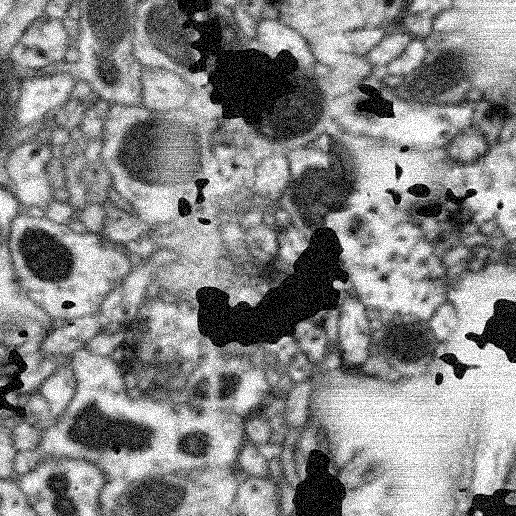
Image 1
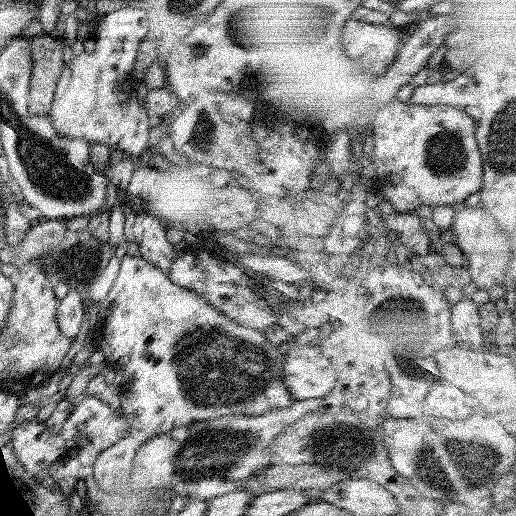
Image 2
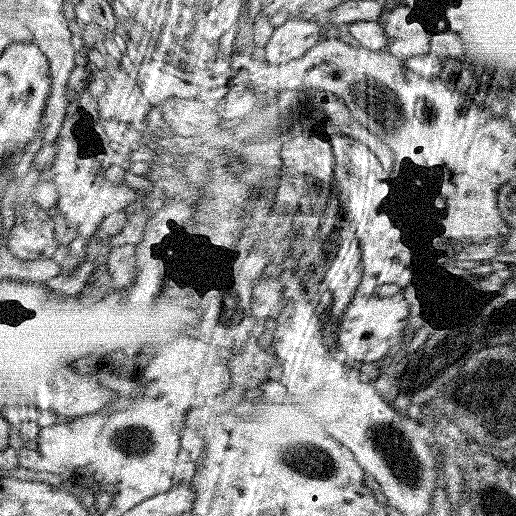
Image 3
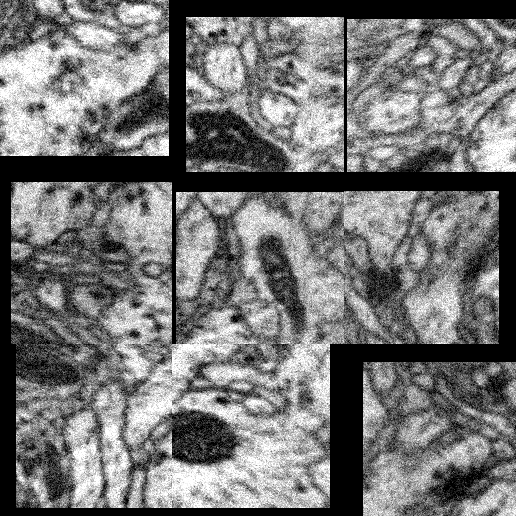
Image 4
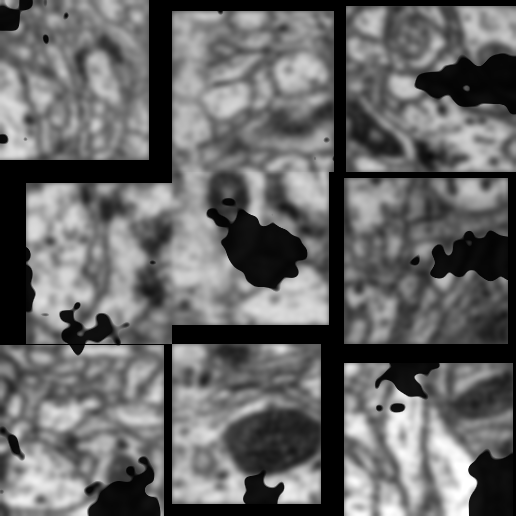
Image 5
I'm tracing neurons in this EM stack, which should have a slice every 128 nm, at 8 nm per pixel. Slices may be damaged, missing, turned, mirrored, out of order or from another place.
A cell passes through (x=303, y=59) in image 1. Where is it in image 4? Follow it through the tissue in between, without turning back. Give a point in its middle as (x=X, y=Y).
(x=223, y=67)

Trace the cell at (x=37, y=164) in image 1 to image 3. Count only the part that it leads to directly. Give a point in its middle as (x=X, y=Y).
(x=86, y=199)

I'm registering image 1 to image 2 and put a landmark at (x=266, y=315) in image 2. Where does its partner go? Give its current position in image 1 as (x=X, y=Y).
(x=282, y=240)

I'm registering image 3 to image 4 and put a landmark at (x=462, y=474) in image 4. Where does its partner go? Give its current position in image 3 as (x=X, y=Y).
(x=74, y=462)

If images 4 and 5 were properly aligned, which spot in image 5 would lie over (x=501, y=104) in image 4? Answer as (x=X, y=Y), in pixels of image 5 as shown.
(x=0, y=67)

